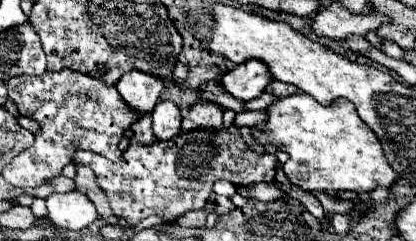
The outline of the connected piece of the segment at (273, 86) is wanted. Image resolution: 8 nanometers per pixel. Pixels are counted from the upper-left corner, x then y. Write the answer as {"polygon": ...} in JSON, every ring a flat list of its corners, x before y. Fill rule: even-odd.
{"polygon":[[271,82,269,86,267,86,267,92,269,94,273,94,273,96,277,96,277,98,281,98,281,96,291,96,291,94,297,94,299,90,295,90,293,86,287,86,285,82]]}

